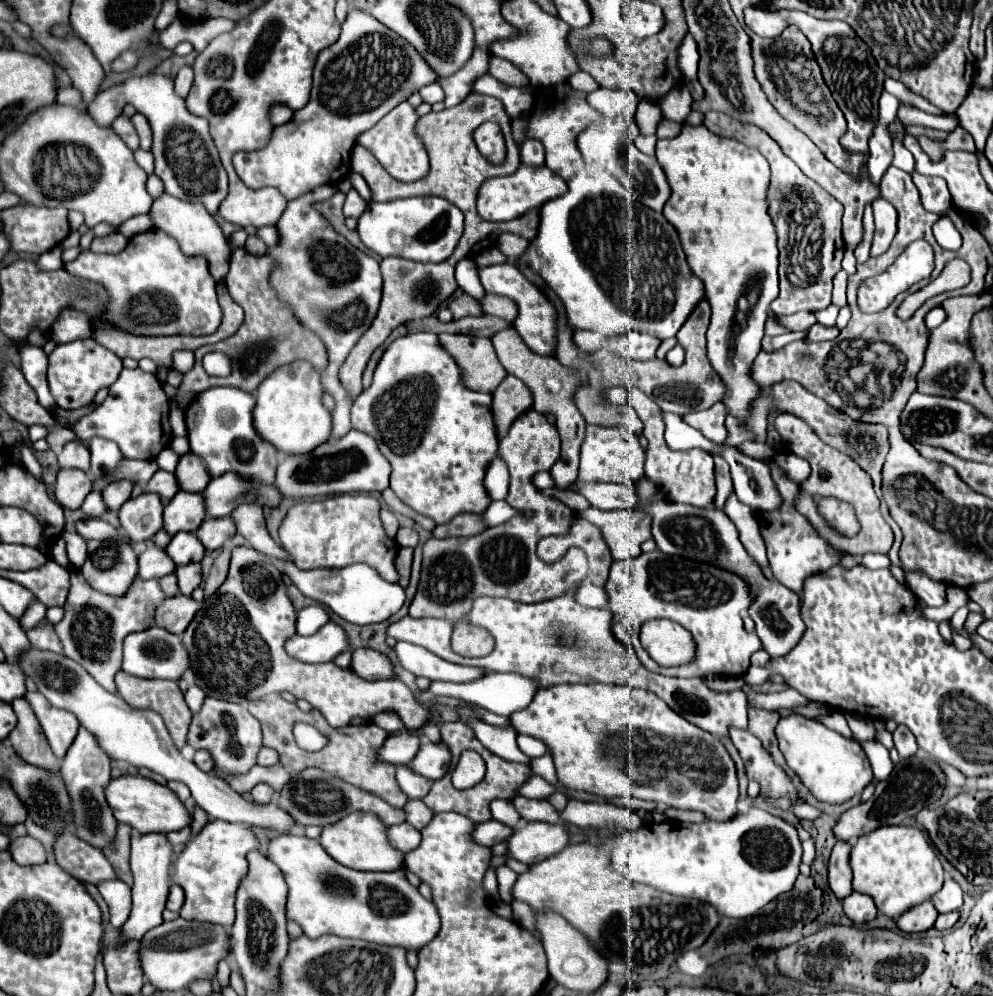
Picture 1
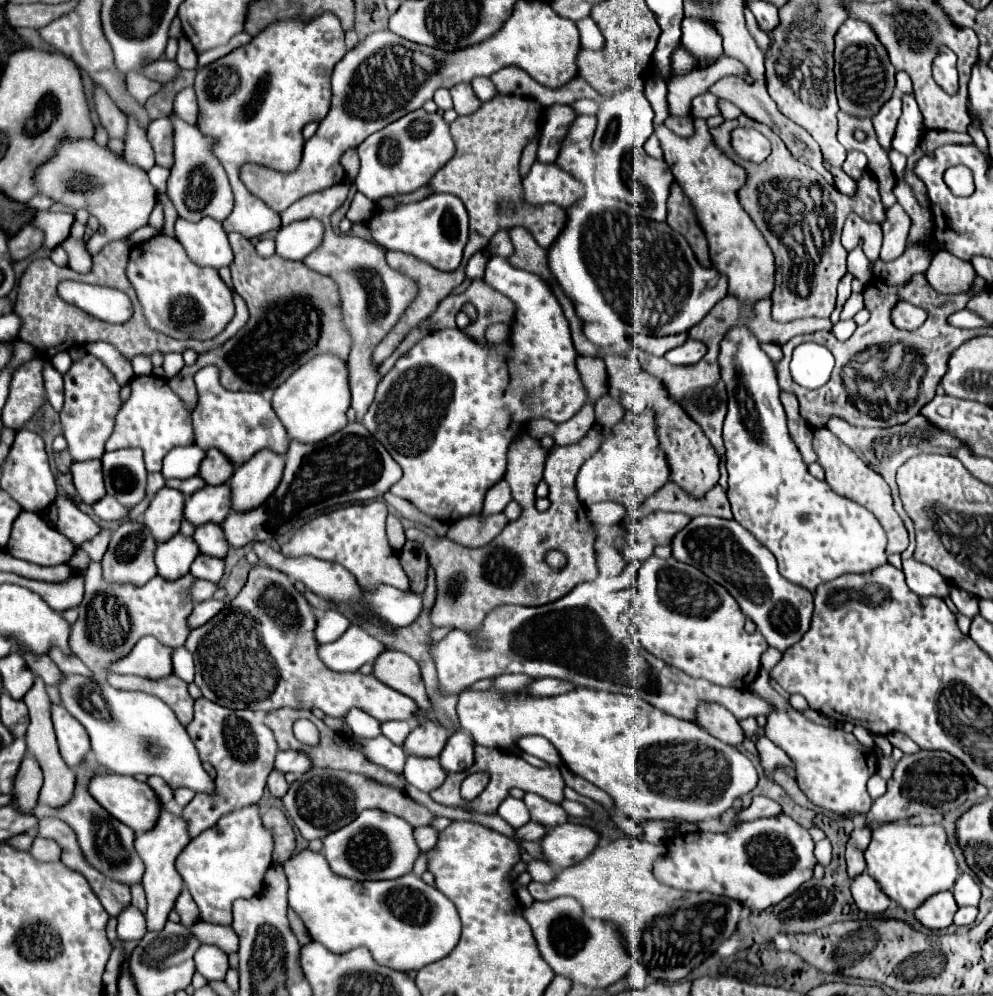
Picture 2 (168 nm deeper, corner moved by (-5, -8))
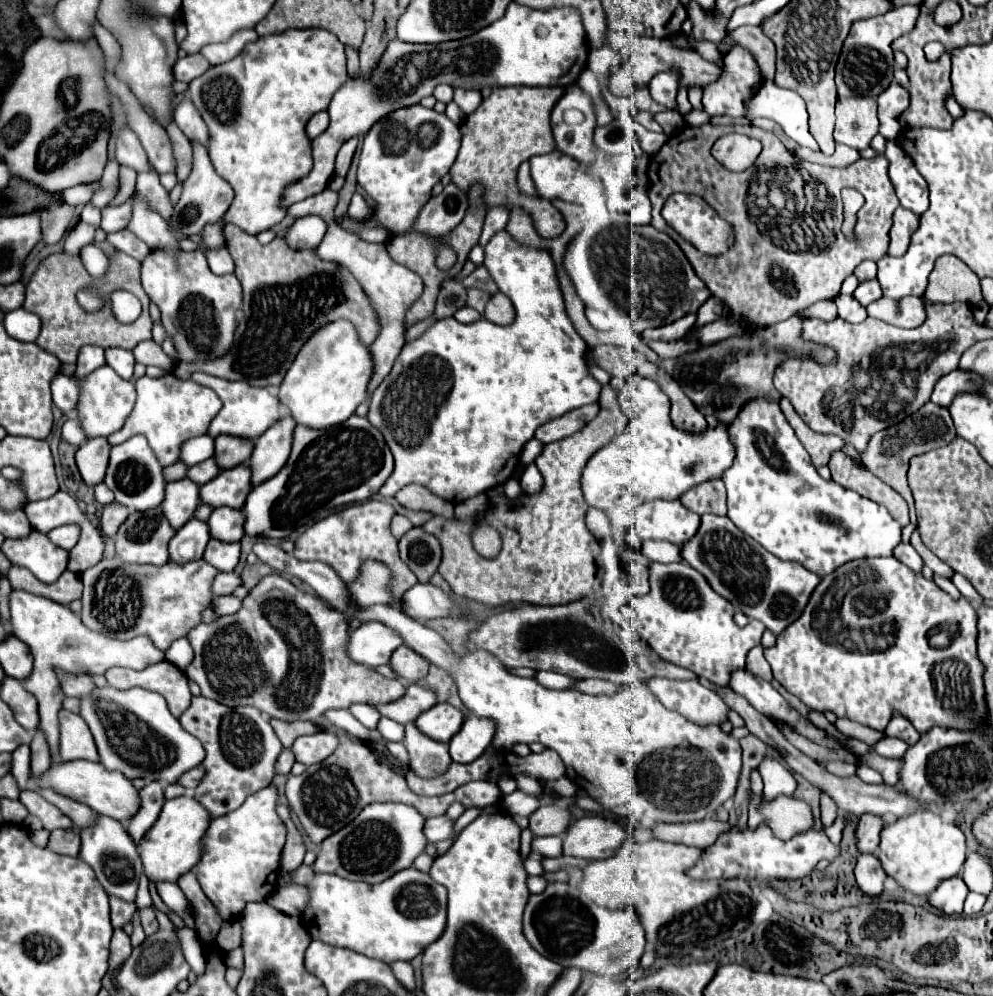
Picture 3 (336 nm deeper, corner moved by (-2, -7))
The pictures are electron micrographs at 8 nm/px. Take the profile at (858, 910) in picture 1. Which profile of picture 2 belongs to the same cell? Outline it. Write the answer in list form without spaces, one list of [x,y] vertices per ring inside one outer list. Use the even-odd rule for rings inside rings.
[[[866,872],[860,874],[856,880],[852,880],[852,896],[858,910],[872,916],[882,914],[890,906],[888,896],[882,896],[878,884]]]

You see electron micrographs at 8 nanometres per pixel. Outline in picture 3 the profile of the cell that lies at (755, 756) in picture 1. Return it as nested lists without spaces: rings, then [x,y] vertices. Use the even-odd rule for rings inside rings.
[[[653,677],[645,681],[645,687],[667,707],[673,709],[693,723],[709,725],[721,723],[727,719],[725,703],[717,699],[717,693],[703,687],[699,681],[677,681],[665,677]]]

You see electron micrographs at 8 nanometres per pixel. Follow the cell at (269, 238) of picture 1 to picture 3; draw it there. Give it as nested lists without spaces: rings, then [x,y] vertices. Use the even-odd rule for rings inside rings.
[[[307,215],[293,223],[285,239],[289,239],[289,245],[297,249],[317,249],[325,233],[327,223],[319,215]]]

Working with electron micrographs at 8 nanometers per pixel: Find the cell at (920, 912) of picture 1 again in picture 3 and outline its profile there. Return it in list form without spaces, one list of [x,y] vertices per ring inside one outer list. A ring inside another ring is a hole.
[[[961,875],[949,877],[941,881],[941,885],[931,893],[931,905],[941,909],[947,915],[961,915],[963,913],[963,901],[967,897],[969,889]]]

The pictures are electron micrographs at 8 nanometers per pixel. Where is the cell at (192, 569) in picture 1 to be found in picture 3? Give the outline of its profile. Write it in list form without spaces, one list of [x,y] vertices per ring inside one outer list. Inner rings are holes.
[[[211,539],[207,543],[203,559],[207,559],[207,563],[213,563],[213,567],[219,571],[233,571],[239,563],[239,555],[241,543],[223,543],[219,539]]]

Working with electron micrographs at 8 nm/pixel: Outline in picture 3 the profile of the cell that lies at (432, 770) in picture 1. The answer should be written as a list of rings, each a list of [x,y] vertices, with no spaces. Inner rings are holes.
[[[471,715],[465,719],[461,731],[449,741],[451,759],[457,763],[471,763],[473,759],[481,757],[483,751],[491,745],[495,727],[493,719]]]

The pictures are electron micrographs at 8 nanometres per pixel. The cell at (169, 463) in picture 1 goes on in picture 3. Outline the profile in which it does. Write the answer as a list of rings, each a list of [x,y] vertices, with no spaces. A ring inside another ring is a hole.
[[[203,435],[197,439],[191,439],[183,449],[181,449],[181,459],[185,465],[195,465],[197,461],[205,461],[213,455],[215,451],[215,439],[211,435]]]

